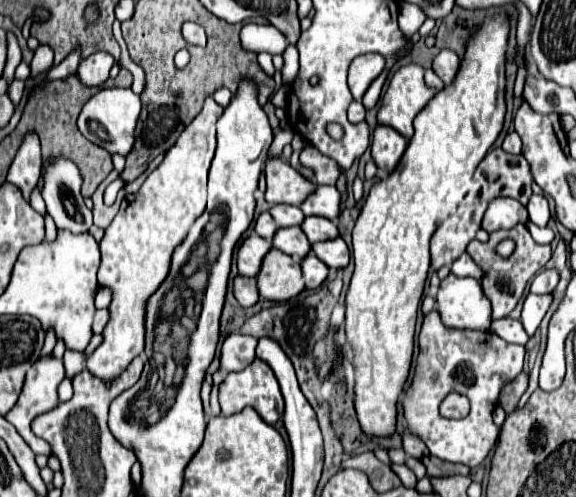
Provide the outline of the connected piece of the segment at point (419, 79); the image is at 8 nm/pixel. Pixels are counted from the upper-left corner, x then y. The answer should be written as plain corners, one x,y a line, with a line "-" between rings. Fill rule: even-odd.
407,63
391,77
391,83
381,99
377,121
411,139
413,119
433,95
435,91
429,89
423,81
423,67

